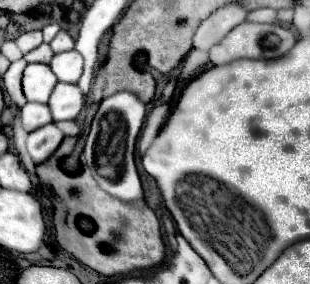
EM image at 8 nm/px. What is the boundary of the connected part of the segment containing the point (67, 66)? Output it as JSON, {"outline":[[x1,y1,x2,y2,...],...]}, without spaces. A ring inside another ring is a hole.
{"outline":[[77,50,61,52,61,54,53,56,49,66,55,72,55,76,59,78,59,82,75,84,83,74,83,56,79,56]]}

